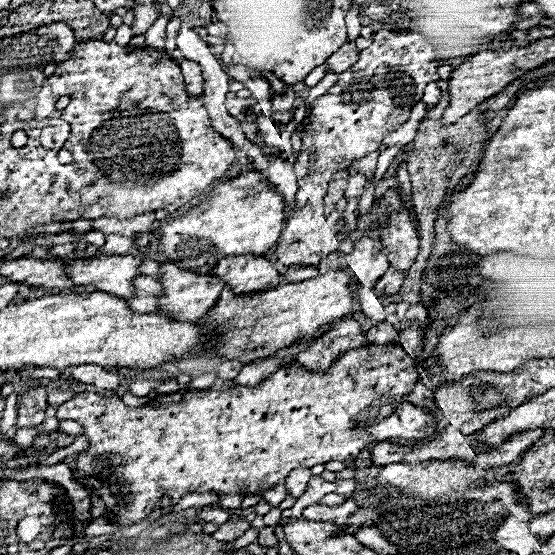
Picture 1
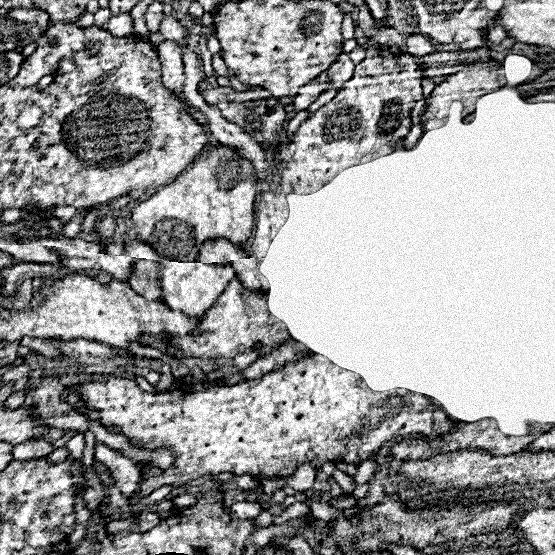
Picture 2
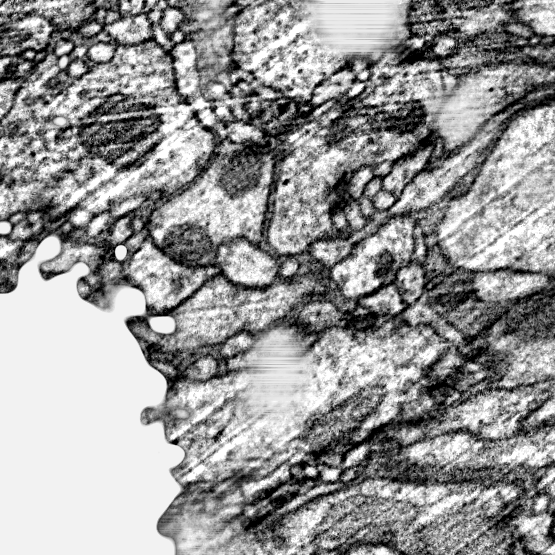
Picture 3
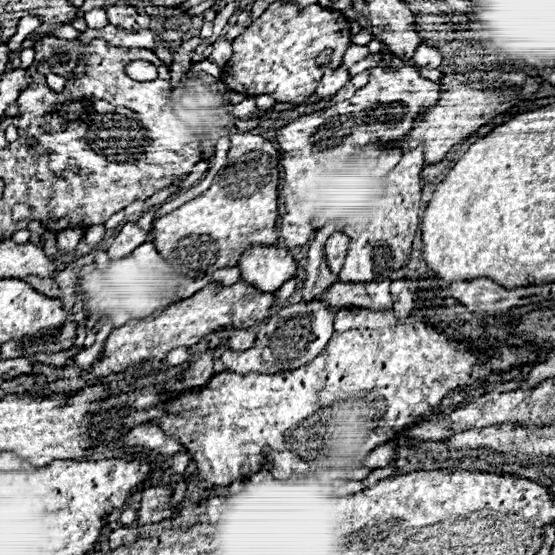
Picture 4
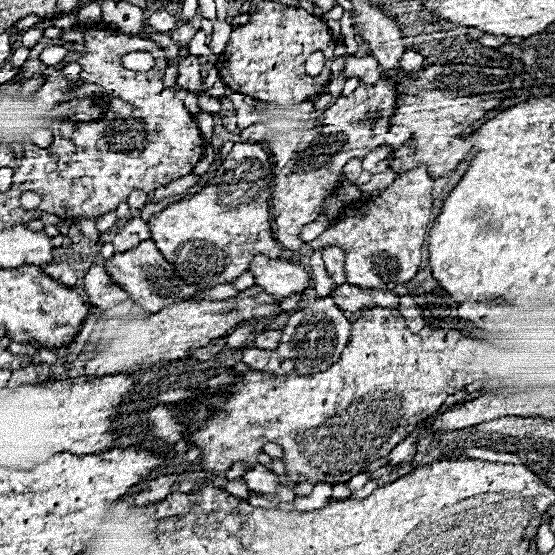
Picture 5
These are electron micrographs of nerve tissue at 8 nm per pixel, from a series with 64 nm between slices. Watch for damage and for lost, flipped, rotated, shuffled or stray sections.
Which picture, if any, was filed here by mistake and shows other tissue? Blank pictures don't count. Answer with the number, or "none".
none

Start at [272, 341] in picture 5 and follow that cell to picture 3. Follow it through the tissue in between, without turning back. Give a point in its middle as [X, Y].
[242, 342]

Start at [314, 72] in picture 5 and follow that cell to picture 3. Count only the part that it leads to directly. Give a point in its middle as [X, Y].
[339, 84]

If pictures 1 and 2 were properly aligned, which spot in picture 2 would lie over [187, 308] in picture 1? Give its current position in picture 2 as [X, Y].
[200, 299]

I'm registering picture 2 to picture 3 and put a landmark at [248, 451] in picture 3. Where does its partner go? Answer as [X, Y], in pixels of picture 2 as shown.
[269, 453]

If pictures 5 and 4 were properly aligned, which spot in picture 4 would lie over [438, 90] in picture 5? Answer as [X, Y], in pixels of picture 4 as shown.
[453, 92]

